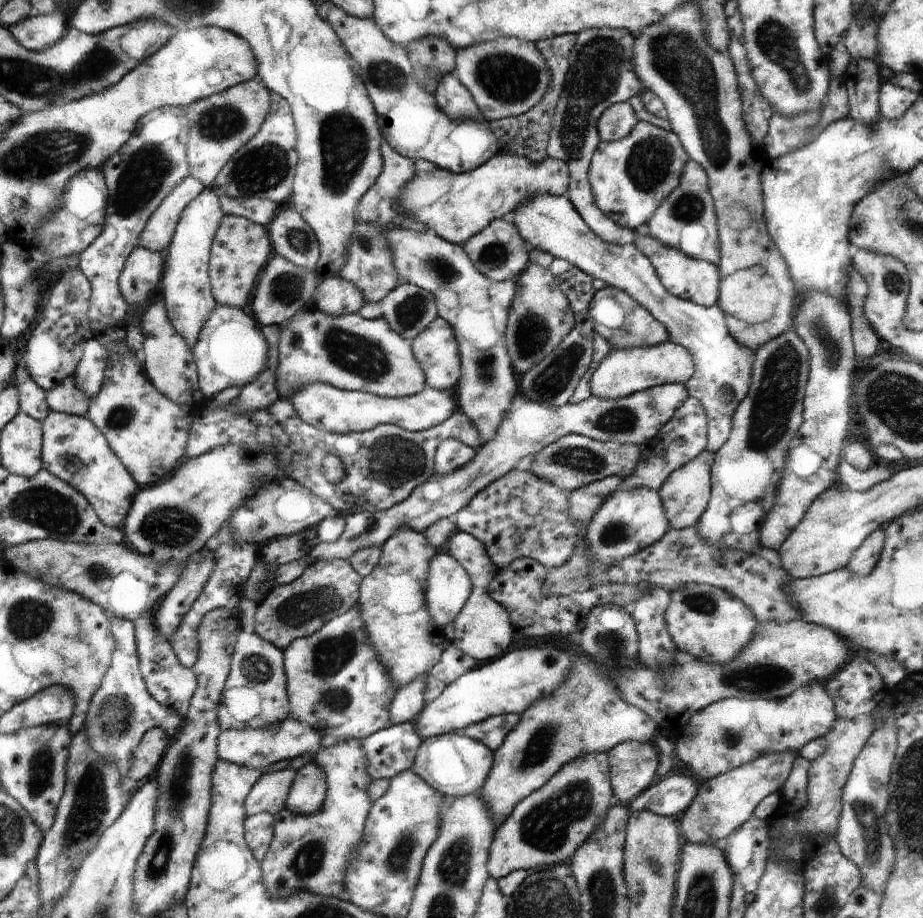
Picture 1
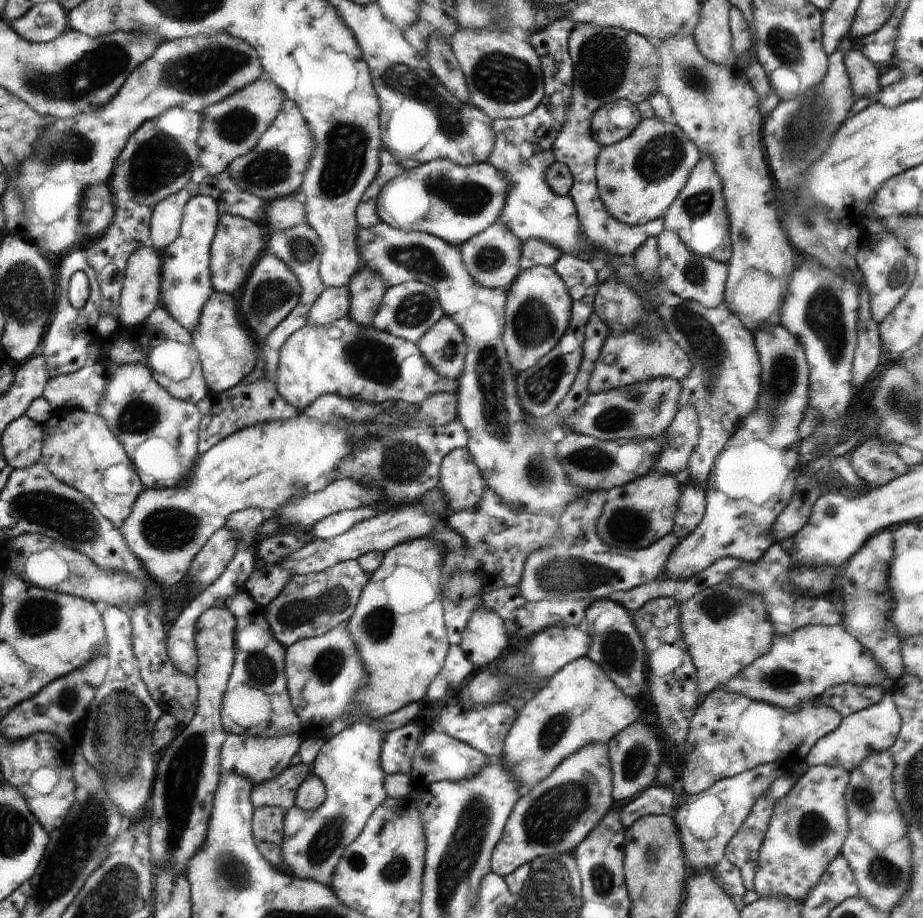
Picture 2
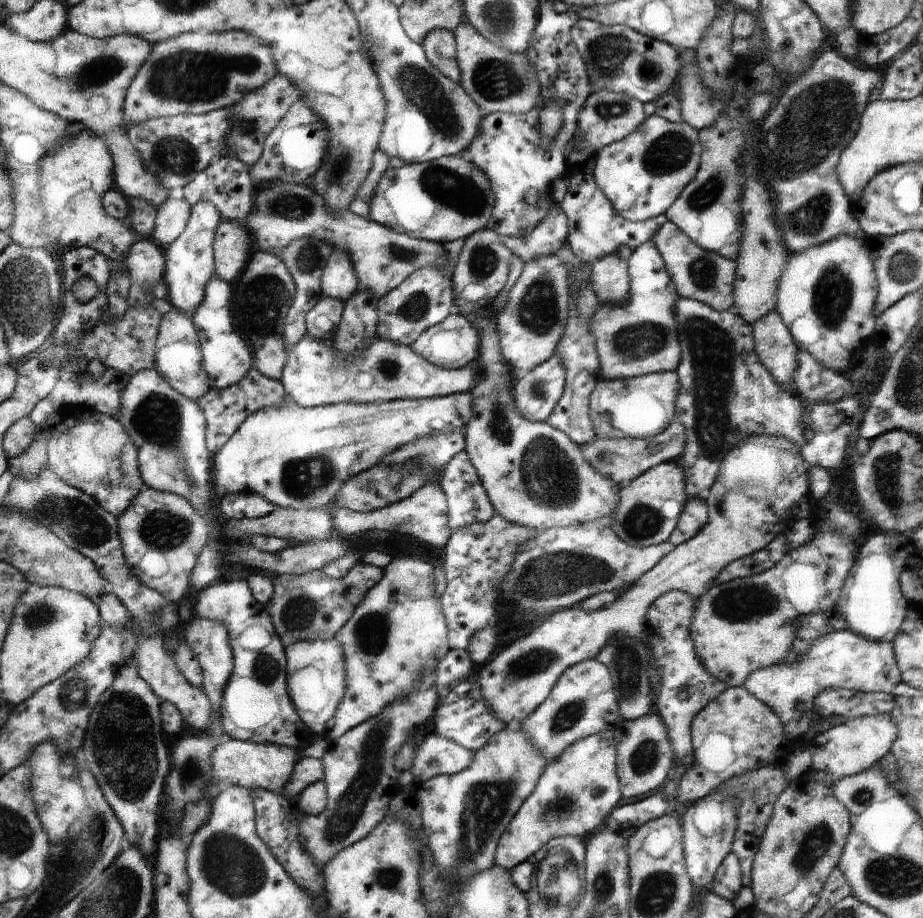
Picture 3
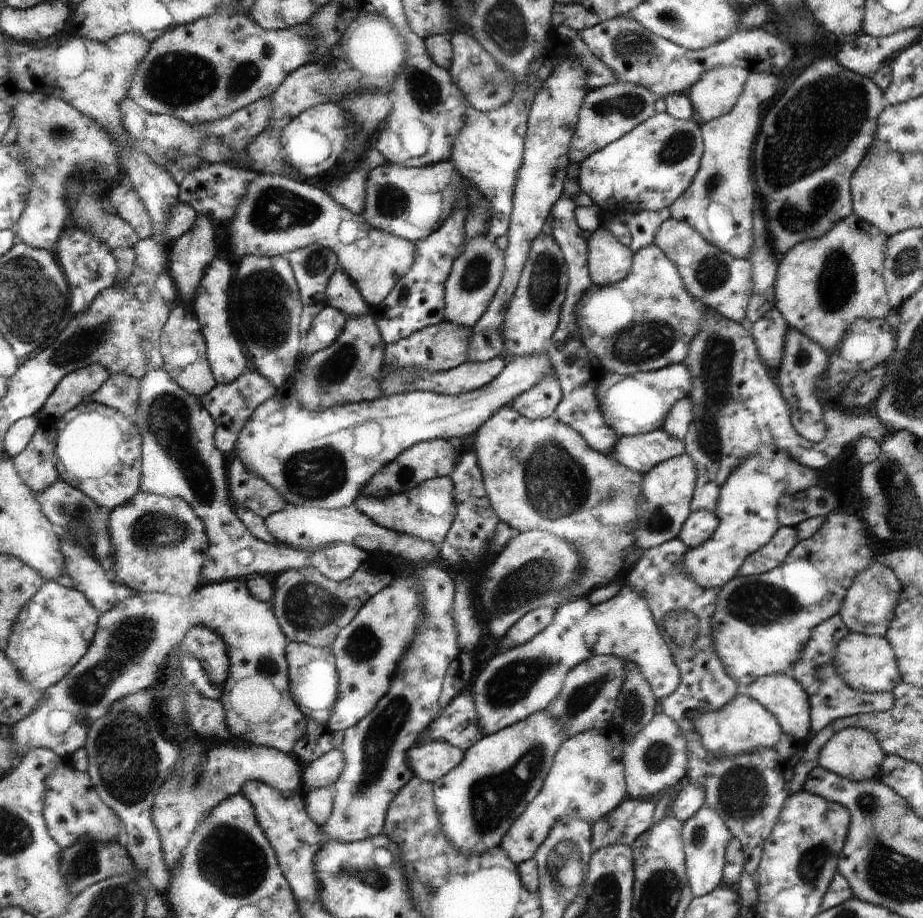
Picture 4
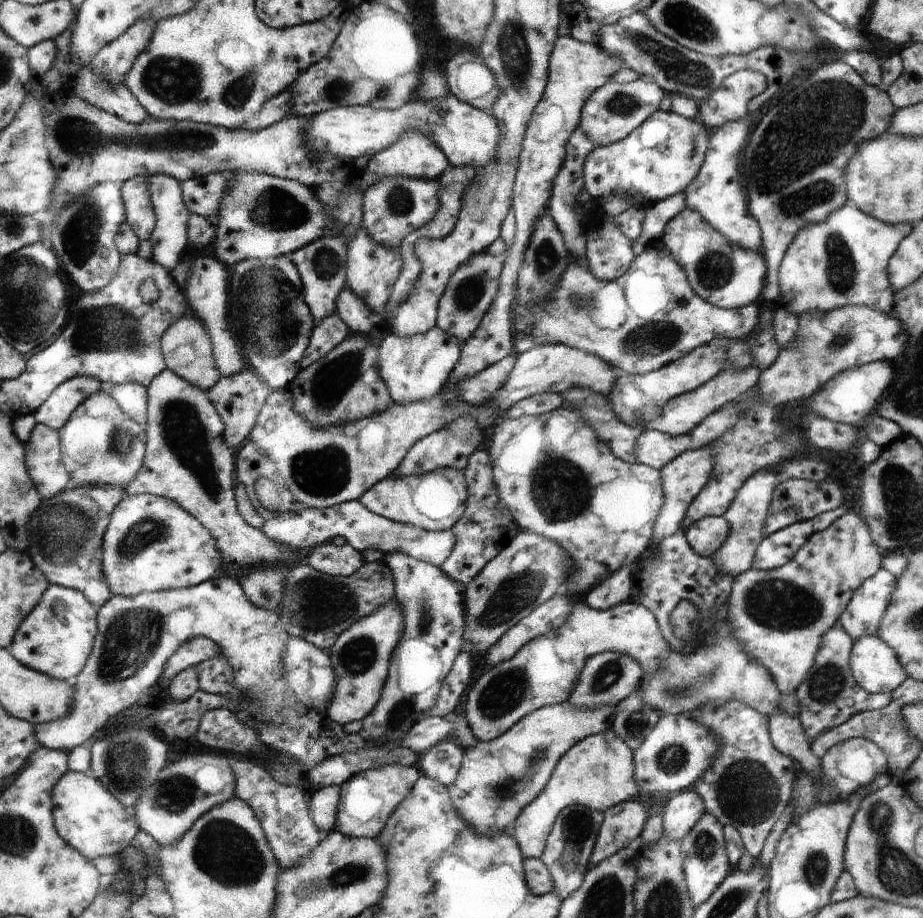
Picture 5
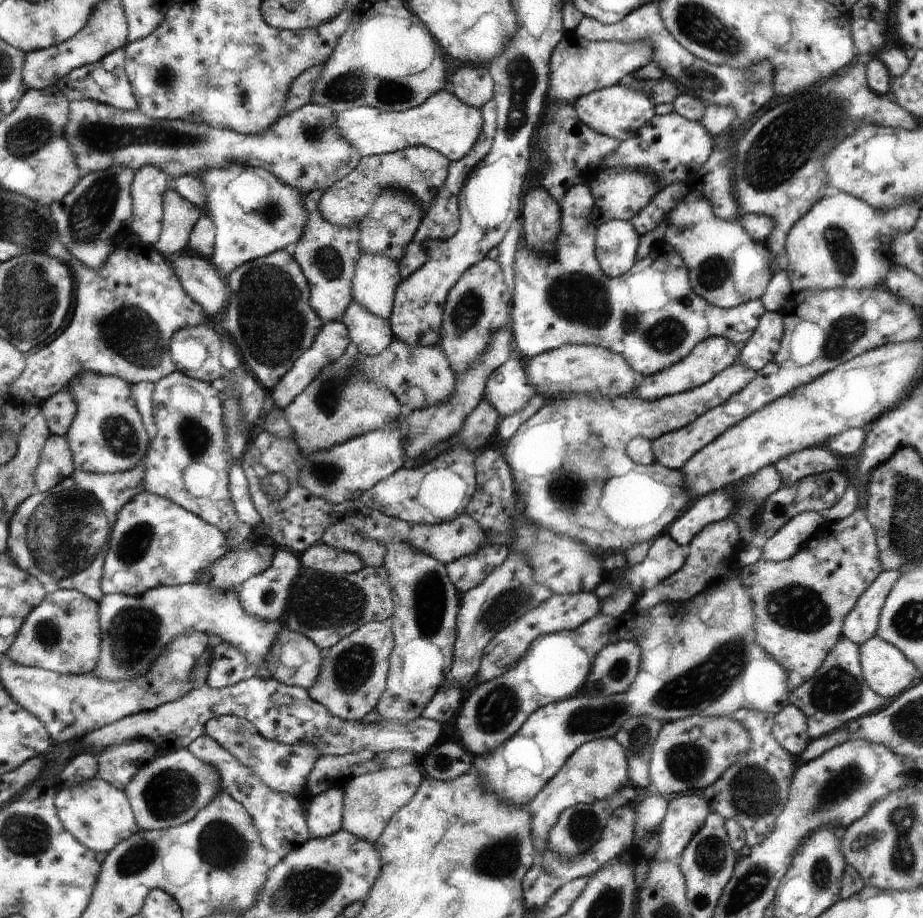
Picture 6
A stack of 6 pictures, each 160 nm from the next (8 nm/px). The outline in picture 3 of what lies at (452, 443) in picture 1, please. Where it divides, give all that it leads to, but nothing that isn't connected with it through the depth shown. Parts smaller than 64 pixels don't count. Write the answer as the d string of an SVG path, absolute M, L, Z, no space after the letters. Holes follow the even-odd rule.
M465 450L458 452L446 464L440 473L438 482L441 484L444 494L447 496L447 509L450 511L451 534L458 530L464 530L476 522L487 522L494 516L494 506L488 499L488 494L480 482L480 478L471 464Z

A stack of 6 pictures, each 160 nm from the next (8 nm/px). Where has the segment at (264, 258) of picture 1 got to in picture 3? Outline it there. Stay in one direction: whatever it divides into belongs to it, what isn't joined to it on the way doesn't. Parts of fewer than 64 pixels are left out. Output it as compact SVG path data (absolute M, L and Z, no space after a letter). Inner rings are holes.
M236 221L220 222L220 230L216 230L216 276L220 276L226 282L232 282L250 258L250 246L252 240L244 226L236 224Z

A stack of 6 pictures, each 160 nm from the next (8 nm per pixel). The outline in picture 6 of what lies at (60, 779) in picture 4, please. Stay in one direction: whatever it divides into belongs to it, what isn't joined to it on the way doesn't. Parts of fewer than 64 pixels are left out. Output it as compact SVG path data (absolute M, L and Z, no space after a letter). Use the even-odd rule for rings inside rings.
M96 776L88 784L70 787L63 785L56 798L60 819L64 822L68 832L72 832L80 842L90 850L101 853L112 853L122 842L126 842L140 834L135 808L127 792L118 790L110 782Z

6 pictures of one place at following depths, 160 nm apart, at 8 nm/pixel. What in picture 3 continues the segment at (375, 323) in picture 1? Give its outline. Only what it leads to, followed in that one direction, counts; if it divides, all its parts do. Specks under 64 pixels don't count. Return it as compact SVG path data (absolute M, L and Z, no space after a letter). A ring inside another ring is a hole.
M306 334L290 348L279 382L292 402L302 408L312 408L336 403L378 404L470 393L476 386L476 374L470 365L456 370L433 366L420 354L415 354L411 345L379 337L360 354L344 358L332 348L332 340L318 341Z

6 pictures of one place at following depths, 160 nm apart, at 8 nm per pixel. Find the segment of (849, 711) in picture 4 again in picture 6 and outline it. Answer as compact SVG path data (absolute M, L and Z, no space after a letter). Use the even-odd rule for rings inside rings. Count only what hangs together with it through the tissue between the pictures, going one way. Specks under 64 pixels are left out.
M842 636L840 641L832 646L827 661L820 666L812 679L791 692L790 704L796 706L806 716L808 735L812 740L835 733L860 716L864 717L878 710L884 704L884 700L871 690L871 686L868 686L863 678L859 647Z

